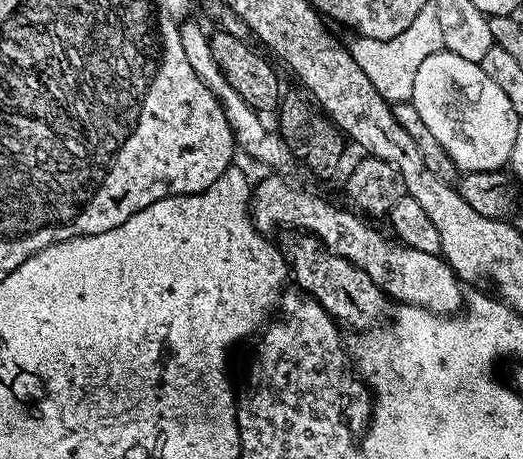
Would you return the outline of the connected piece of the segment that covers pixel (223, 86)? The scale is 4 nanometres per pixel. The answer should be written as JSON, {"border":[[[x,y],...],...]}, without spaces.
{"border":[[[196,21],[188,23],[183,22],[179,31],[179,39],[182,41],[182,49],[185,50],[186,59],[190,62],[190,67],[195,71],[195,75],[206,85],[221,105],[226,113],[227,123],[230,124],[232,135],[236,139],[239,150],[243,151],[250,157],[261,161],[262,164],[268,165],[268,169],[278,173],[288,173],[291,167],[295,166],[295,159],[292,151],[286,145],[279,132],[272,130],[267,131],[263,119],[259,112],[246,105],[242,97],[238,96],[234,87],[223,77],[222,71],[218,69],[218,63],[214,60],[213,53],[210,52],[209,34],[204,31],[201,25]]]}

